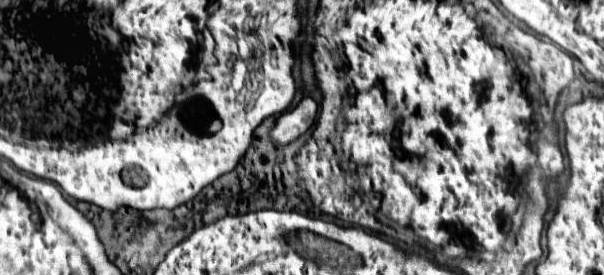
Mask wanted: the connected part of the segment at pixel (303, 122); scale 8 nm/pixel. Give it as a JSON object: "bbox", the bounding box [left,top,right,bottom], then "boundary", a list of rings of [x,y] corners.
{"bbox":[269,99,317,145],"boundary":[[[303,99],[295,109],[285,111],[277,117],[275,125],[269,131],[269,139],[275,145],[287,145],[303,135],[317,117],[317,101]]]}

